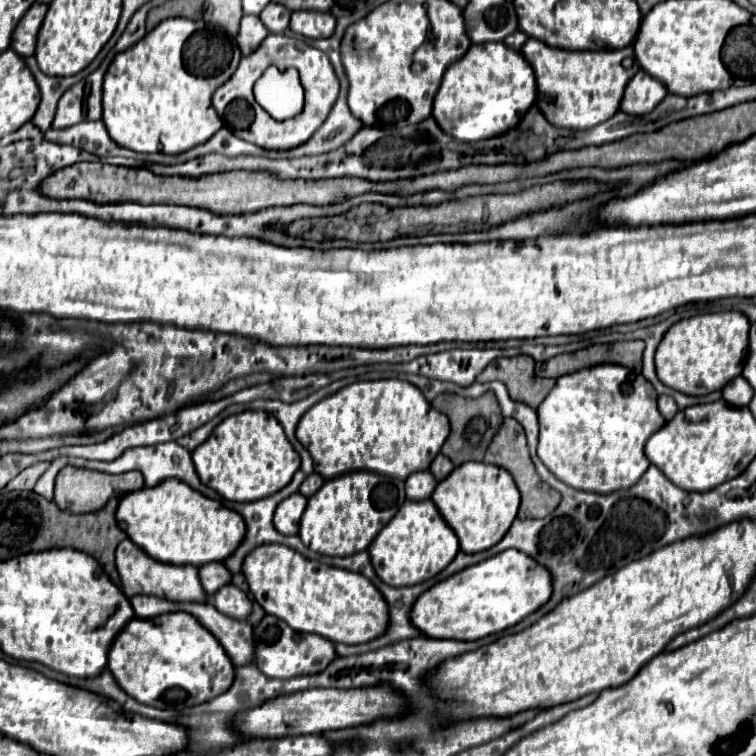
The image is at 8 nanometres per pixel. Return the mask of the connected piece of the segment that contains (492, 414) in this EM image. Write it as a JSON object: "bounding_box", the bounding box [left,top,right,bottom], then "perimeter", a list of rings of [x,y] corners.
{"bounding_box":[431,391,503,465],"perimeter":[[[487,391],[485,395],[481,395],[477,399],[459,397],[455,393],[441,393],[433,399],[431,405],[437,411],[445,413],[451,423],[451,433],[449,433],[445,445],[441,447],[441,453],[447,455],[453,461],[453,465],[461,465],[463,461],[483,461],[485,449],[489,447],[489,441],[495,437],[495,433],[503,421],[495,393]]]}

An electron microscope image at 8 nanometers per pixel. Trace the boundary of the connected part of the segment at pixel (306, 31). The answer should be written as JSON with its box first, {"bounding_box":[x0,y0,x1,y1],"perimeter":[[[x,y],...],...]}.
{"bounding_box":[289,11,335,39],"perimeter":[[[295,11],[291,15],[289,29],[295,35],[307,39],[329,37],[335,31],[335,17],[331,13],[321,13],[321,11]]]}

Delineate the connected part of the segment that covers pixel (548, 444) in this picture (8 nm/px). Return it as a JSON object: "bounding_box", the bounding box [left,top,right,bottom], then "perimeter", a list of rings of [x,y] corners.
{"bounding_box":[537,365,665,493],"perimeter":[[[595,365],[575,373],[567,373],[557,379],[555,389],[537,407],[539,413],[539,447],[537,455],[545,467],[563,483],[573,489],[593,493],[613,493],[635,485],[649,467],[645,457],[647,439],[665,425],[657,409],[657,393],[645,377],[621,367],[621,365]]]}

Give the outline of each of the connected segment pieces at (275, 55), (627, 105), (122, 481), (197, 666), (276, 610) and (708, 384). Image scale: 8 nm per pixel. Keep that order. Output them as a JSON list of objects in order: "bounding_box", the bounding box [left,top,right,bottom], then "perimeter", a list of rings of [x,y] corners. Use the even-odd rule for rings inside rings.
[{"bounding_box":[213,33,339,151],"perimeter":[[[271,33],[263,39],[263,43],[251,55],[241,59],[233,77],[213,93],[213,107],[215,107],[217,115],[223,119],[223,123],[229,129],[233,129],[233,133],[239,139],[259,145],[263,149],[285,151],[285,149],[293,149],[293,147],[303,145],[321,127],[321,123],[329,115],[329,109],[333,107],[333,101],[337,99],[337,93],[339,93],[339,81],[337,81],[333,67],[323,51],[309,47],[301,39]],[[265,65],[277,65],[277,69],[281,69],[281,71],[285,71],[289,67],[299,69],[301,83],[305,89],[305,107],[297,117],[287,119],[287,121],[273,121],[273,117],[269,117],[253,101],[253,83],[261,77],[261,73],[265,71]]]},{"bounding_box":[619,71,665,115],"perimeter":[[[637,71],[635,77],[625,85],[619,109],[633,115],[649,113],[649,109],[653,109],[653,105],[657,105],[661,97],[665,97],[665,89],[661,89],[661,83],[653,81],[653,77],[647,77],[645,71]]]},{"bounding_box":[53,467,143,513],"perimeter":[[[63,467],[55,479],[55,497],[53,501],[61,511],[69,513],[91,513],[101,509],[109,497],[121,497],[133,489],[143,487],[143,477],[137,471],[131,473],[121,473],[121,475],[109,475],[101,471],[91,471],[91,469],[79,469],[79,467]]]},{"bounding_box":[107,611,235,709],"perimeter":[[[183,611],[165,613],[157,617],[149,617],[149,619],[133,617],[125,625],[125,629],[121,629],[121,633],[115,637],[111,645],[107,669],[111,671],[117,685],[129,697],[137,699],[139,703],[157,707],[157,709],[175,709],[175,707],[185,709],[185,707],[211,701],[213,697],[229,689],[229,685],[233,683],[233,675],[235,675],[233,661],[229,659],[225,649],[219,645],[219,641],[207,629],[203,629],[201,623],[193,619],[193,615],[183,613]]]},{"bounding_box":[243,543,385,645],"perimeter":[[[265,543],[249,551],[243,575],[265,613],[283,619],[299,633],[315,633],[333,643],[357,645],[385,633],[385,599],[361,573],[305,559],[281,543]]]},{"bounding_box":[655,311,749,395],"perimeter":[[[719,311],[677,321],[661,339],[655,369],[661,383],[685,395],[707,395],[723,389],[743,369],[747,357],[749,319],[739,311]]]}]

